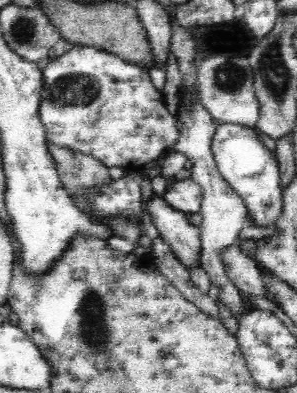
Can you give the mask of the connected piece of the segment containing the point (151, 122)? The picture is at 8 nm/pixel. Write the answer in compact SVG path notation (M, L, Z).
M75 44L61 57L51 59L41 75L44 88L41 89L38 114L48 141L54 145L90 155L107 168L131 167L132 171L155 161L163 149L174 145L179 138L174 116L166 109L162 91L151 84L148 70L117 55L95 46Z

